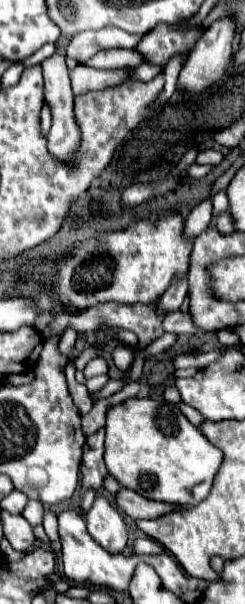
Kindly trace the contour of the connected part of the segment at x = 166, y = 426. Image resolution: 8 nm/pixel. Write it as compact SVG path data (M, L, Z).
M130 398L118 406L112 406L106 416L106 468L108 472L124 486L130 488L144 498L180 504L180 506L196 506L202 502L214 482L216 470L222 466L224 454L214 444L208 442L200 428L192 426L186 416L180 412L176 404L170 404L162 398Z

